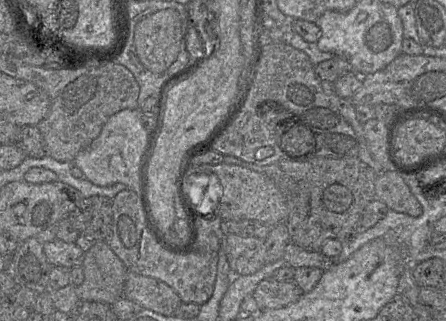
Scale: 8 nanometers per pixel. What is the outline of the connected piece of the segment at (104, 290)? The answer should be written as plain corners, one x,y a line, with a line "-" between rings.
94,241
81,267
84,280
75,287
79,301
112,305
122,297
127,269
105,241

